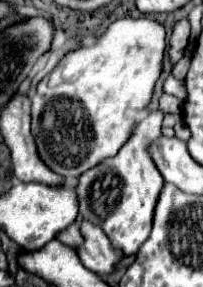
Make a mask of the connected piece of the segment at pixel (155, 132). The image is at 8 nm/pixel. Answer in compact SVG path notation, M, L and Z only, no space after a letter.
M161 110L149 112L135 126L133 136L121 146L117 156L101 162L97 168L91 168L77 182L79 214L89 222L99 224L105 230L111 246L121 250L123 256L137 254L151 232L153 208L157 204L163 178L159 176L153 160L149 158L147 146L157 140L157 136L161 136L161 120Z

